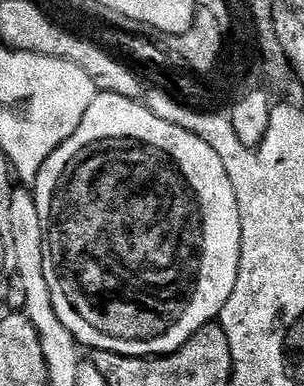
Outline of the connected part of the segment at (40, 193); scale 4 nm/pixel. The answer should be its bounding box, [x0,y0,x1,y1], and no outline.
[33,93,241,358]

